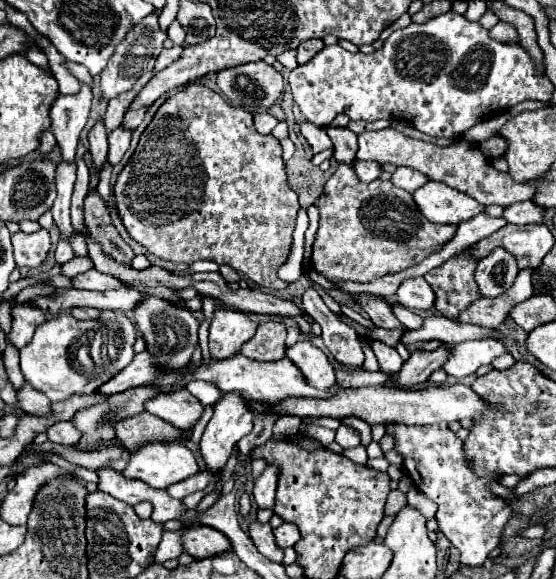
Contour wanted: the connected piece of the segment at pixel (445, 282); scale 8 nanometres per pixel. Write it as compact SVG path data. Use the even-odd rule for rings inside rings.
M466 249L424 275L424 279L436 291L436 309L444 317L456 319L456 315L460 315L464 307L480 297L474 281L476 263L476 259L468 259Z

